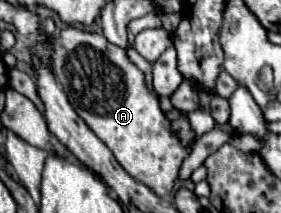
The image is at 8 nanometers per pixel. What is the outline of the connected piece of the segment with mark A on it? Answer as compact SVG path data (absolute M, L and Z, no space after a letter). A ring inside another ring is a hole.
M65 28L51 40L53 50L53 74L63 86L73 110L85 120L85 124L105 142L105 146L113 152L117 162L125 168L125 172L149 186L157 196L167 196L177 182L177 172L183 158L189 154L189 148L183 148L179 140L169 132L169 120L163 114L157 96L147 88L145 74L127 58L125 50L109 44L105 36L91 34L77 28Z

